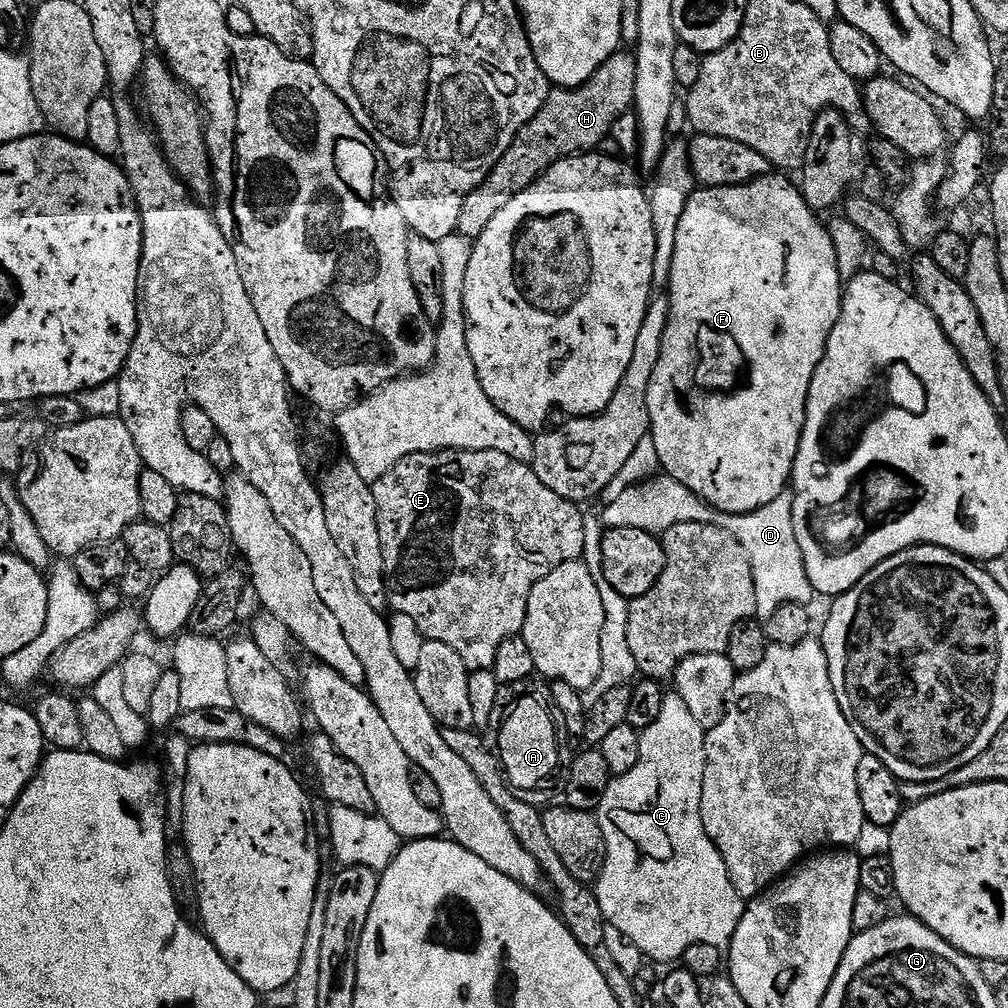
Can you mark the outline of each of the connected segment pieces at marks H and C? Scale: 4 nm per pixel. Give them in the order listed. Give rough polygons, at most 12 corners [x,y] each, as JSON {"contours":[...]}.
{"contours":[[[635,55],[553,87],[462,202],[480,236],[558,161],[599,149],[633,111]],[[679,694],[594,815],[605,921],[649,961],[724,946],[745,905],[702,822]]]}

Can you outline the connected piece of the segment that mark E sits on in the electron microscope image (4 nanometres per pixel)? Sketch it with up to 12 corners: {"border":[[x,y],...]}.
{"border":[[498,450],[372,484],[393,613],[495,669],[585,513]]}

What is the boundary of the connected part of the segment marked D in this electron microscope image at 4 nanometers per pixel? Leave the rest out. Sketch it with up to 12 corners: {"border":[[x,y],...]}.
{"border":[[667,474],[603,505],[608,528],[726,528],[752,560],[755,619],[811,605],[791,491],[753,512],[712,508]]}

